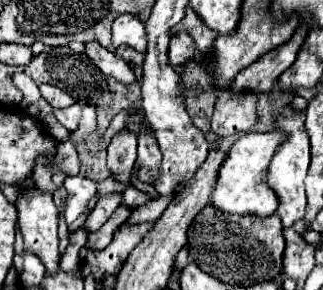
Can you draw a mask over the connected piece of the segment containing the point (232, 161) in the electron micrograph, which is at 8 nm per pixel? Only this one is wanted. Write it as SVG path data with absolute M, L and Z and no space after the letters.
M279 131L245 133L241 139L237 139L233 147L227 151L225 163L221 163L221 171L217 173L217 183L209 203L217 207L217 211L231 215L273 215L279 201L265 183L265 167L269 165L275 149L281 145L283 139L285 135L281 135Z

